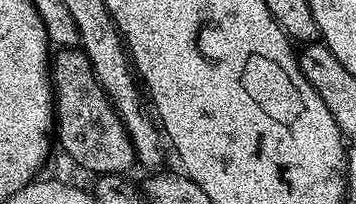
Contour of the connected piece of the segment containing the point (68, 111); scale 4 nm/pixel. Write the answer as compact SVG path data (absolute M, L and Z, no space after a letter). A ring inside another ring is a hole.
M61 48L51 58L51 81L55 107L55 138L61 141L65 154L77 166L90 170L93 176L124 175L135 166L133 145L125 125L103 92L91 66L91 60L79 48Z

